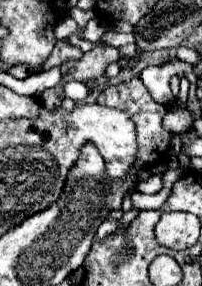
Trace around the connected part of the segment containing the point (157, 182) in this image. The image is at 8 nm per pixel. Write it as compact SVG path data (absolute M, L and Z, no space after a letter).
M155 174L153 178L151 178L151 182L147 180L147 182L141 182L141 184L137 184L137 188L141 190L141 192L145 192L145 194L155 194L155 192L159 192L161 190L161 174Z

